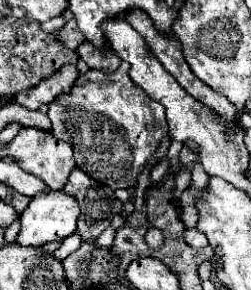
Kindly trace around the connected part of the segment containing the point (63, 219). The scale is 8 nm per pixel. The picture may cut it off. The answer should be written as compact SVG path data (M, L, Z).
M65 191L39 193L31 199L29 207L21 213L21 229L17 235L17 243L21 247L43 247L45 243L51 241L63 241L65 237L75 233L77 217L79 217L79 205Z

